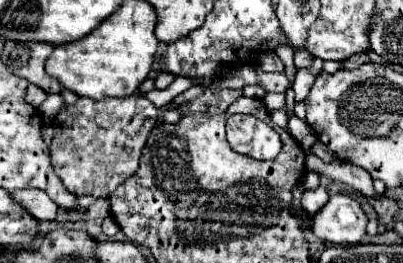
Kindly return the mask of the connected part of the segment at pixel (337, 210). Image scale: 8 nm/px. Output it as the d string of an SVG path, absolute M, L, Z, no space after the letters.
M331 195L325 207L313 215L311 231L333 245L361 243L367 227L367 215L349 195Z

